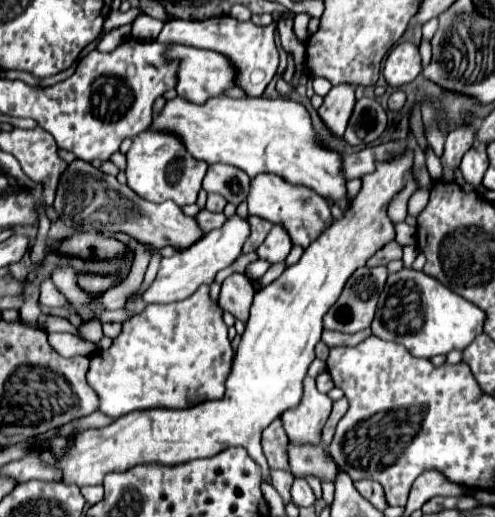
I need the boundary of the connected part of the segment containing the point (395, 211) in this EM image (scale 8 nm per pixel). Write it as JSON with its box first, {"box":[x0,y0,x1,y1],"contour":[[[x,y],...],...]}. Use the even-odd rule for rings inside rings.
{"box":[389,172,417,224],"contour":[[[411,172],[411,174],[407,176],[407,186],[405,186],[405,190],[403,190],[403,192],[395,198],[395,202],[391,202],[391,206],[389,206],[389,216],[393,218],[393,224],[405,220],[405,216],[407,216],[407,200],[409,200],[409,196],[411,196],[415,190],[417,190],[417,186],[415,186],[413,172]]]}

